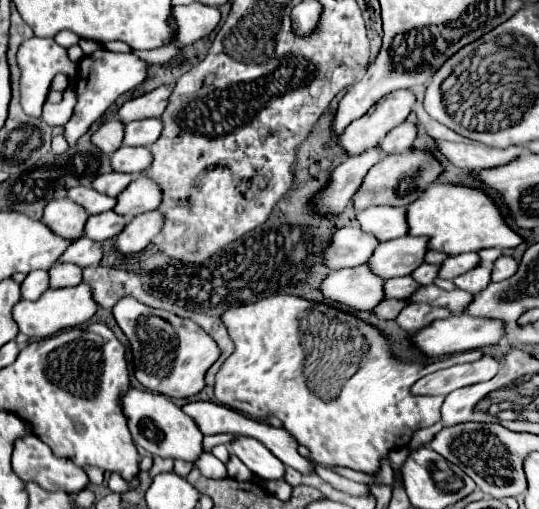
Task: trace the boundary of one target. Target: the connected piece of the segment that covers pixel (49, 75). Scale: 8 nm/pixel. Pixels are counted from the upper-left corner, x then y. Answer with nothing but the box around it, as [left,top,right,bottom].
[16,37,78,117]

